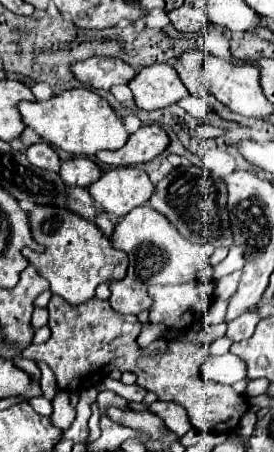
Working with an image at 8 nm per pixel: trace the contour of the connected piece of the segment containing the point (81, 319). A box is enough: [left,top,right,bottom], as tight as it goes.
[22,295,249,435]

